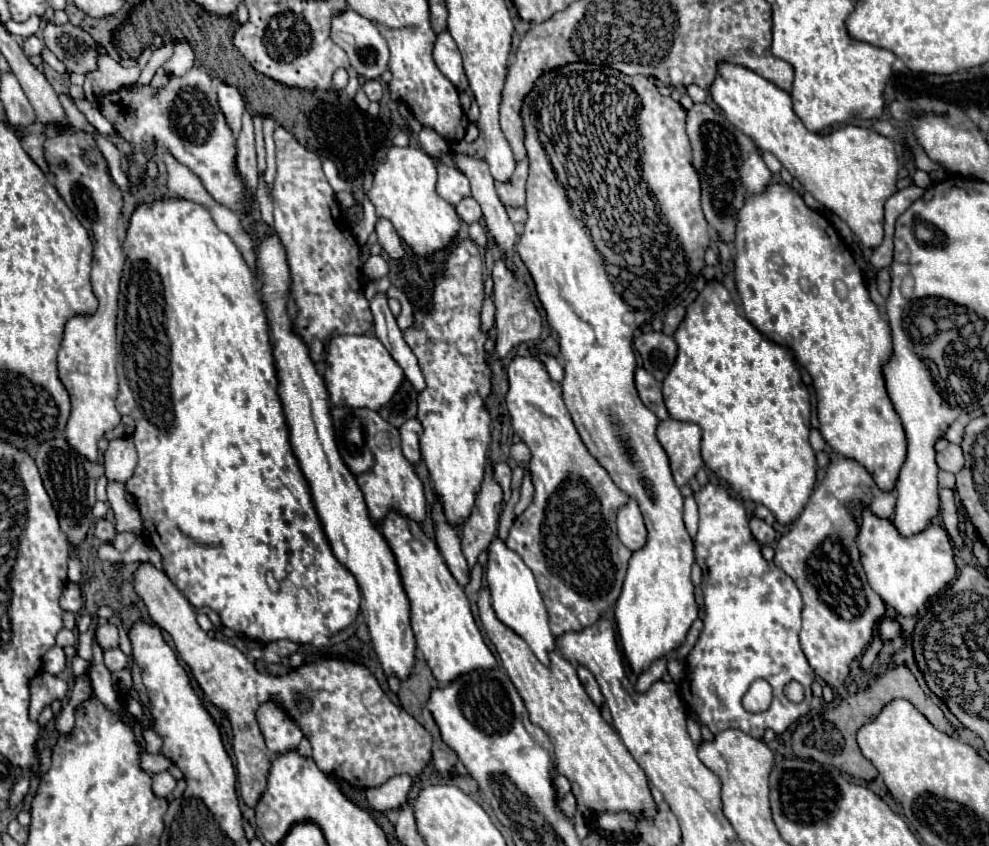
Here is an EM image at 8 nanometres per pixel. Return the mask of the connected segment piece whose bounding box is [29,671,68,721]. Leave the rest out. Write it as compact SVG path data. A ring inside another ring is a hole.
M37 673L29 681L29 691L31 691L31 705L29 705L29 719L37 721L41 709L49 705L55 699L63 699L67 693L68 685L63 679L51 675L51 673Z

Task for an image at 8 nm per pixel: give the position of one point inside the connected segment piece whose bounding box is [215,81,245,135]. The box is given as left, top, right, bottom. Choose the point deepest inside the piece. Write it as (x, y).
(230, 100)

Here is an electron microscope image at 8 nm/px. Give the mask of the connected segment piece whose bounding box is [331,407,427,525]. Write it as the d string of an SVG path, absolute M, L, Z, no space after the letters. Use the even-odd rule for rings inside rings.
M333 407L331 417L335 427L337 447L365 495L365 503L371 519L379 525L385 519L387 511L395 507L399 513L421 523L427 513L423 483L415 475L413 465L401 453L399 431L391 423L387 423L377 411L371 411L371 409Z

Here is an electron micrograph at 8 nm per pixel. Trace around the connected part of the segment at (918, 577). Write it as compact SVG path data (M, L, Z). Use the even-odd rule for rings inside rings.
M871 507L863 509L861 519L863 521L855 541L861 553L867 581L871 583L873 591L897 613L905 617L915 615L931 595L939 593L955 577L957 567L953 561L953 545L945 527L929 523L921 533L903 537L891 519L875 515Z

